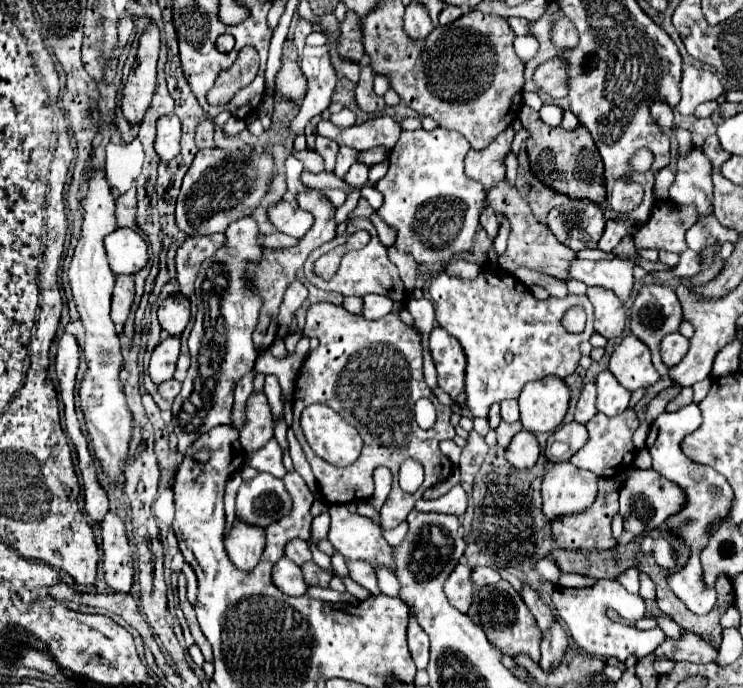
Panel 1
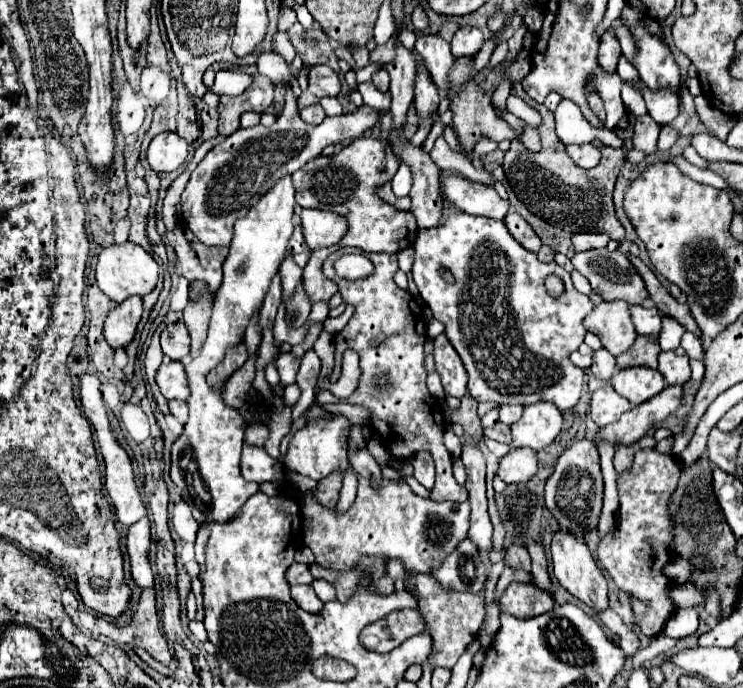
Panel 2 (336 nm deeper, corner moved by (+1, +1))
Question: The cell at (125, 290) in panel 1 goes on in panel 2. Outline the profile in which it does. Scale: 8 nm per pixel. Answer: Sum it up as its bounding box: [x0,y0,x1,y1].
[103,295,143,349]

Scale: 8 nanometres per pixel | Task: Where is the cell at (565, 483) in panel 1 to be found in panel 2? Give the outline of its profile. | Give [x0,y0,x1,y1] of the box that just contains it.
[551,529,609,611]

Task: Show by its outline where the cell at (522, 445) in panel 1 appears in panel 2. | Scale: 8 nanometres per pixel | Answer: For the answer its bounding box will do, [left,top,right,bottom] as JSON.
[497,449,537,483]

